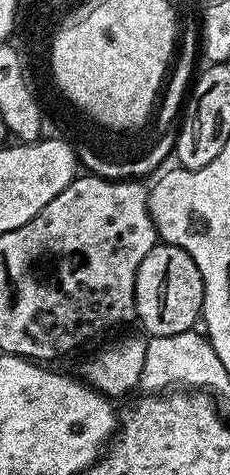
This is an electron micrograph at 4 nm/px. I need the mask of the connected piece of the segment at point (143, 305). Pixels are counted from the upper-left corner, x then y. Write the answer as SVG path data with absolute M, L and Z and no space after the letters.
M164 243L147 251L147 259L139 263L139 271L135 275L135 307L137 321L149 337L190 332L196 326L193 324L202 320L204 298L203 275L199 275L199 267L195 267L195 259L191 259L187 251Z

